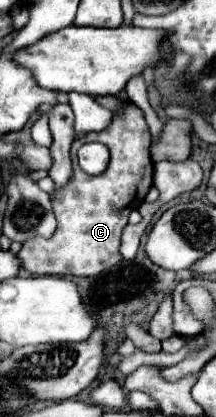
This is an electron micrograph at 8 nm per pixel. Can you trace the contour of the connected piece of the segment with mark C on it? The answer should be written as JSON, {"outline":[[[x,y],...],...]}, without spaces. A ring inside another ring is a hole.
{"outline":[[[125,102],[125,112],[115,114],[113,122],[109,128],[101,132],[89,132],[83,138],[79,138],[73,148],[71,148],[71,160],[73,160],[73,178],[69,180],[69,186],[63,186],[61,190],[55,190],[51,194],[53,202],[53,212],[57,218],[57,230],[51,238],[31,238],[29,242],[23,244],[21,252],[17,254],[21,258],[21,264],[27,272],[31,274],[55,274],[55,276],[97,276],[103,270],[117,266],[123,258],[119,252],[121,244],[121,232],[127,226],[127,218],[131,210],[139,208],[139,204],[145,200],[145,194],[149,192],[153,184],[153,162],[149,154],[149,132],[147,132],[147,122],[143,112],[133,106],[133,102]],[[83,142],[101,142],[109,146],[111,150],[111,160],[109,168],[99,174],[99,176],[89,176],[85,174],[79,164],[77,164],[77,148]]]}

